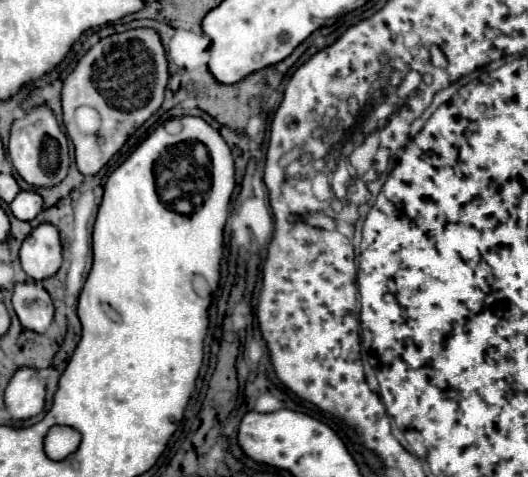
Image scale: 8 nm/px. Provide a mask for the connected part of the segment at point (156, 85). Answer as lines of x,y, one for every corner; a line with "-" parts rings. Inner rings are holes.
131,29
117,33
107,41
99,41
77,63
71,75
63,83
63,123
69,139
75,145
75,163
79,173
93,177
163,103
165,87
169,81
165,49
157,31
-
103,55
107,63
107,81
103,83
-
79,107
93,107
101,115
101,127
97,133
83,133
75,123
75,111

